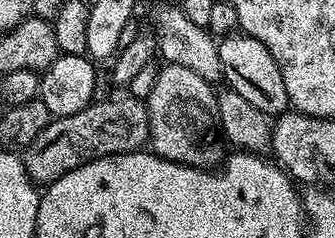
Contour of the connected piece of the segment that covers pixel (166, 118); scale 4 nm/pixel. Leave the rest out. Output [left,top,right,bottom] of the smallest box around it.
[148,64,224,170]

